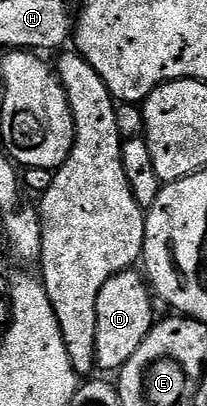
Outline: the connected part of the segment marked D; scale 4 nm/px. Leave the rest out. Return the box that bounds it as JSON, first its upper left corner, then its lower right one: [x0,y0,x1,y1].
[95,270,156,374]

